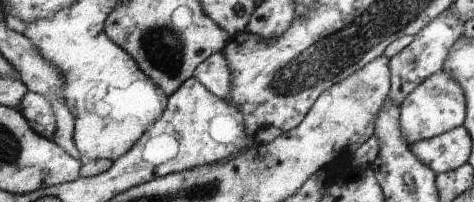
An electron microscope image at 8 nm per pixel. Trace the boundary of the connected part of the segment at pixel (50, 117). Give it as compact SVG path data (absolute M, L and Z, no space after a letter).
M28 90L27 94L21 98L21 104L17 110L25 116L35 132L49 140L54 140L57 114L44 95Z

